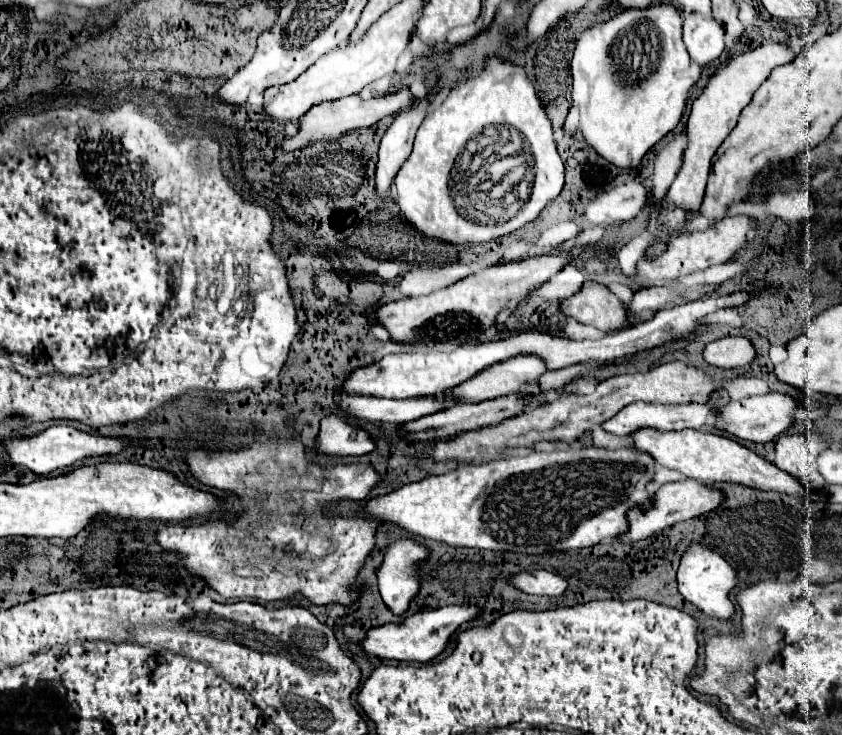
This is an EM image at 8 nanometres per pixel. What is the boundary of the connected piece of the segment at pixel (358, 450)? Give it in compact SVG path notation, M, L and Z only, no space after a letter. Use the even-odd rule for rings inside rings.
M338 416L322 420L314 446L322 456L362 456L374 450L374 444L364 430L350 426Z

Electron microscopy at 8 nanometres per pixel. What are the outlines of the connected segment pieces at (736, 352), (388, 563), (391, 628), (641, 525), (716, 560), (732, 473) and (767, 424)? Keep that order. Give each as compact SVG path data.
M726 336L714 340L704 350L704 360L710 366L718 366L724 370L750 366L756 358L756 348L746 336Z
M398 540L388 548L384 566L378 570L378 586L394 614L406 612L410 600L416 596L420 588L416 564L424 558L428 558L428 548L418 540Z
M444 606L444 608L436 608L436 610L416 612L416 614L406 616L404 622L400 622L400 624L390 622L384 626L370 628L366 632L366 636L358 642L358 646L366 654L378 656L378 658L400 660L400 662L430 662L446 648L450 634L462 622L474 618L476 614L480 614L480 608L476 608L476 606Z
M684 480L684 482L670 482L670 484L664 484L656 494L650 496L650 502L648 502L648 508L644 506L636 506L636 508L630 508L628 512L628 530L622 532L618 536L618 540L622 542L640 542L640 540L646 540L650 536L654 536L656 532L676 524L676 522L682 522L682 520L690 520L694 516L700 516L702 512L710 512L714 510L718 504L722 502L722 492L718 490L712 490L696 480Z
M690 542L678 568L678 590L684 596L684 600L692 602L700 612L726 622L734 616L734 602L730 600L730 592L736 584L738 570L730 566L724 556L718 556L710 546L702 542Z
M640 428L632 432L630 436L632 436L632 446L638 452L646 452L658 464L678 470L700 482L736 482L742 486L774 490L774 492L782 492L790 496L802 496L802 498L808 496L806 488L802 486L802 482L798 482L798 478L790 476L788 472L780 470L776 464L768 462L764 456L758 456L756 452L752 452L750 448L742 446L740 442L728 436L718 436L718 434L702 432L702 430L660 432L654 428Z
M764 394L764 396L750 396L750 398L744 398L744 400L730 400L728 404L724 404L720 408L720 414L718 414L718 420L726 422L724 430L728 430L730 434L742 438L742 440L750 440L750 442L772 442L776 440L784 430L788 430L796 418L794 418L794 410L798 408L798 402L796 398L788 396L788 394Z

